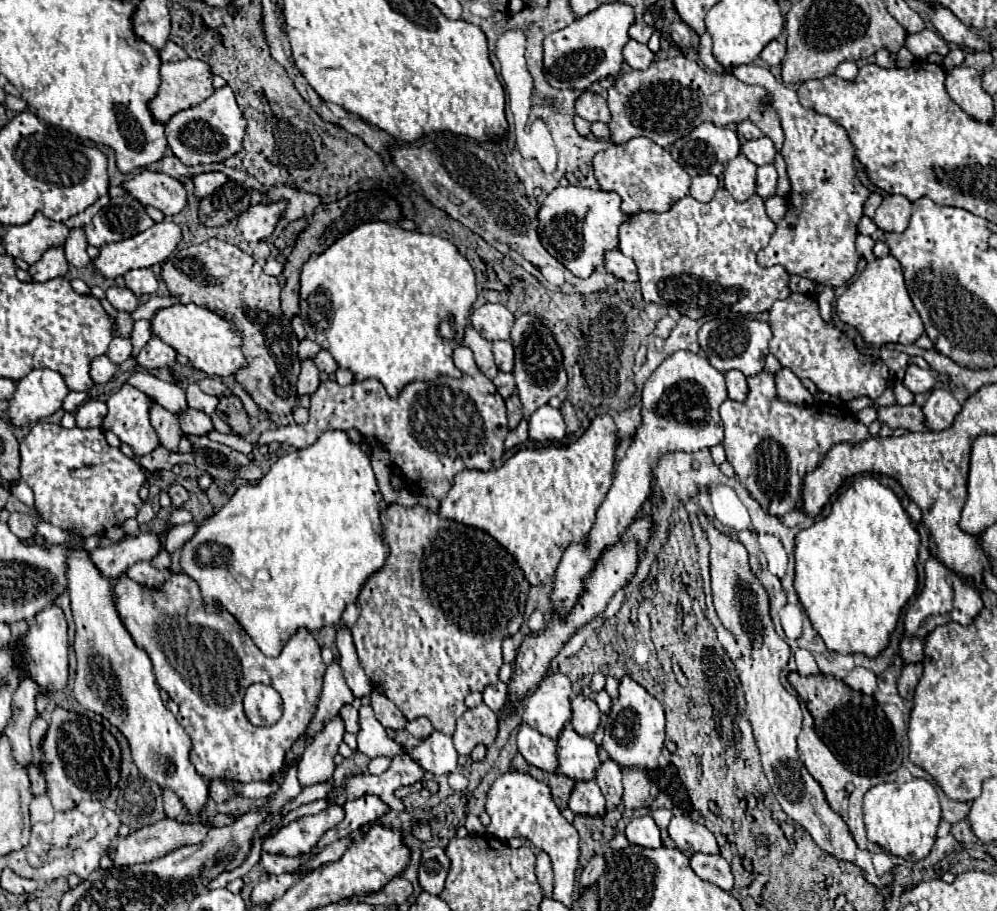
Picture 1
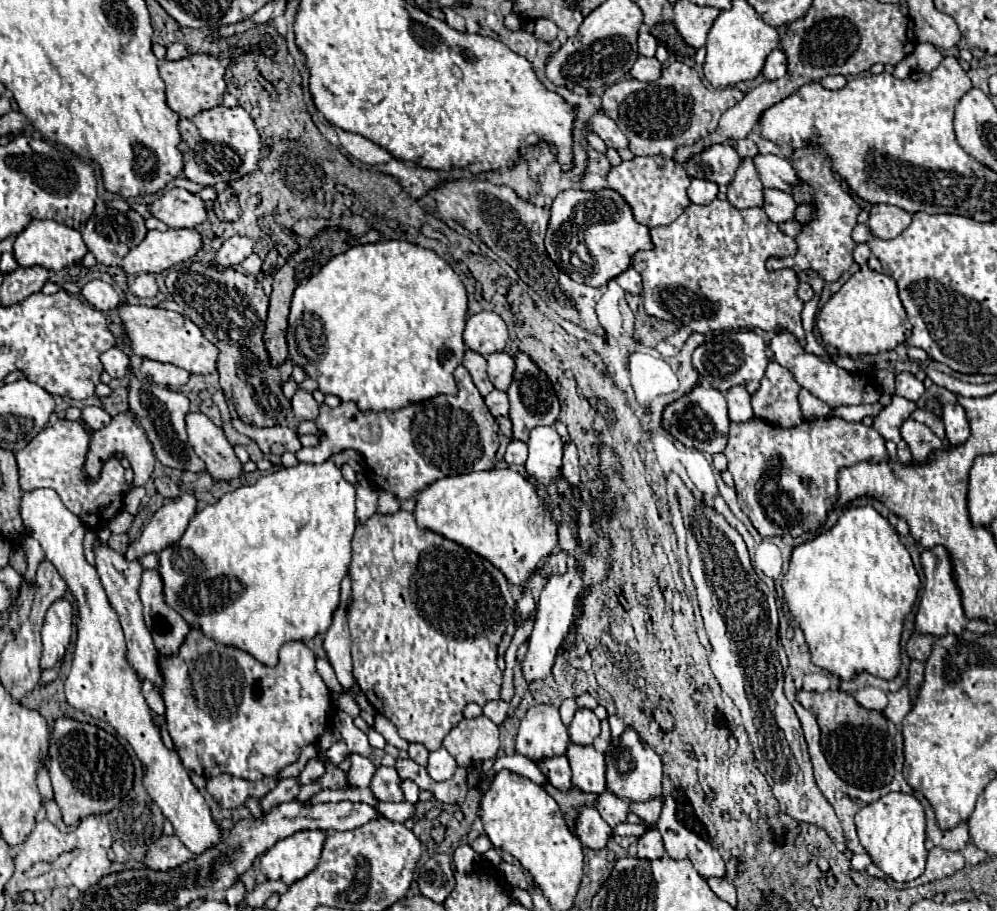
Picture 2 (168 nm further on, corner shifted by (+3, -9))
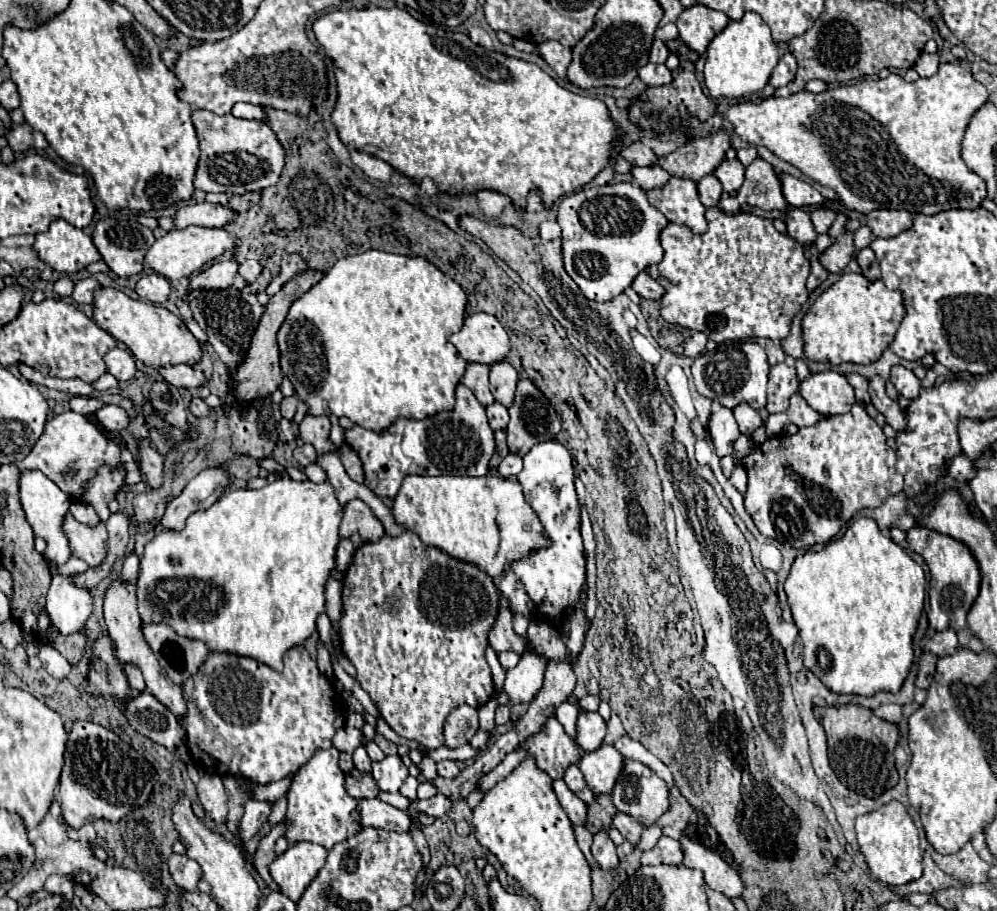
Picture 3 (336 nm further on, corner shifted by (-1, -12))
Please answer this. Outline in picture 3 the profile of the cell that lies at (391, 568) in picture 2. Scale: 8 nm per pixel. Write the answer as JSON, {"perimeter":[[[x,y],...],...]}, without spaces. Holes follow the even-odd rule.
{"perimeter":[[[404,531],[400,537],[382,537],[380,541],[376,543],[364,543],[362,547],[356,549],[354,553],[354,559],[350,563],[350,567],[346,569],[344,573],[344,579],[342,579],[342,619],[340,619],[340,643],[342,643],[342,651],[344,655],[350,659],[350,663],[356,667],[356,679],[358,683],[362,685],[362,689],[372,697],[372,701],[378,705],[378,711],[382,715],[382,719],[404,739],[414,739],[426,747],[440,747],[444,741],[442,741],[442,727],[444,727],[444,721],[448,717],[448,713],[466,703],[470,707],[482,707],[490,695],[492,695],[492,673],[490,673],[490,667],[486,663],[486,657],[484,657],[484,649],[488,645],[488,631],[492,627],[492,623],[496,621],[498,617],[498,607],[500,607],[500,597],[498,597],[498,587],[494,585],[494,581],[484,573],[480,571],[476,565],[470,565],[470,563],[464,563],[464,561],[458,561],[458,559],[452,559],[448,557],[446,553],[434,549],[434,547],[428,547],[424,545],[418,535],[414,535],[412,531]]]}

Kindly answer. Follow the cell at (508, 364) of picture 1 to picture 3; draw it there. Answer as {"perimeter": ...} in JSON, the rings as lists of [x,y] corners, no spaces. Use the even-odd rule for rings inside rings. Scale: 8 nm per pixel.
{"perimeter":[[[500,361],[490,367],[490,391],[494,399],[504,407],[512,405],[516,383],[518,383],[518,371],[510,363]]]}

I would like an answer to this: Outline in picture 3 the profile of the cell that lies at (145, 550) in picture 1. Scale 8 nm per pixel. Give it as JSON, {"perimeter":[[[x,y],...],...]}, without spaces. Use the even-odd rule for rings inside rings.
{"perimeter":[[[208,467],[200,475],[188,481],[182,493],[172,499],[160,521],[162,529],[180,531],[190,513],[198,509],[208,509],[226,489],[230,487],[230,477],[224,467]]]}

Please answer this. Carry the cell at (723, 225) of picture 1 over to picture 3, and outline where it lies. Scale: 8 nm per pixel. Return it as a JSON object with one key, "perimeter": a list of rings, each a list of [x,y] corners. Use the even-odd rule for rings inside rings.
{"perimeter":[[[718,207],[706,211],[708,231],[702,235],[692,233],[684,225],[670,223],[662,231],[664,259],[658,265],[646,269],[664,289],[662,317],[668,323],[678,323],[686,329],[702,331],[712,341],[748,341],[756,337],[784,339],[790,333],[790,321],[808,299],[806,277],[810,275],[810,261],[804,257],[804,247],[790,235],[780,233],[770,219],[756,217],[750,213],[724,215]]]}

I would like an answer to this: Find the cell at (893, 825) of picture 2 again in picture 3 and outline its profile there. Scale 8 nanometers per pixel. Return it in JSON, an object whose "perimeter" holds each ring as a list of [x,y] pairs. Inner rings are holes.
{"perimeter":[[[890,801],[876,811],[856,819],[856,837],[860,851],[872,875],[886,885],[904,885],[922,877],[922,851],[918,843],[918,829],[900,801]]]}

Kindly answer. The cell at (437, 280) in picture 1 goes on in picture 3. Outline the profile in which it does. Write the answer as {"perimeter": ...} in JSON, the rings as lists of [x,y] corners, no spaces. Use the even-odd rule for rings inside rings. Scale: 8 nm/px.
{"perimeter":[[[364,251],[358,255],[348,255],[348,257],[338,259],[308,293],[304,293],[300,299],[296,299],[292,303],[292,307],[286,315],[286,321],[282,323],[282,327],[278,331],[280,367],[282,367],[284,377],[288,377],[292,381],[294,395],[298,397],[298,401],[304,401],[308,405],[308,415],[314,415],[314,417],[326,415],[326,409],[330,409],[336,417],[348,417],[352,423],[356,423],[364,429],[382,433],[398,417],[424,419],[424,417],[436,415],[440,411],[450,411],[454,407],[454,389],[460,383],[468,363],[458,355],[456,347],[448,341],[448,337],[462,329],[464,309],[466,309],[466,293],[462,291],[462,287],[422,257],[406,257],[406,255],[394,255],[394,253],[384,253],[384,251]]]}

